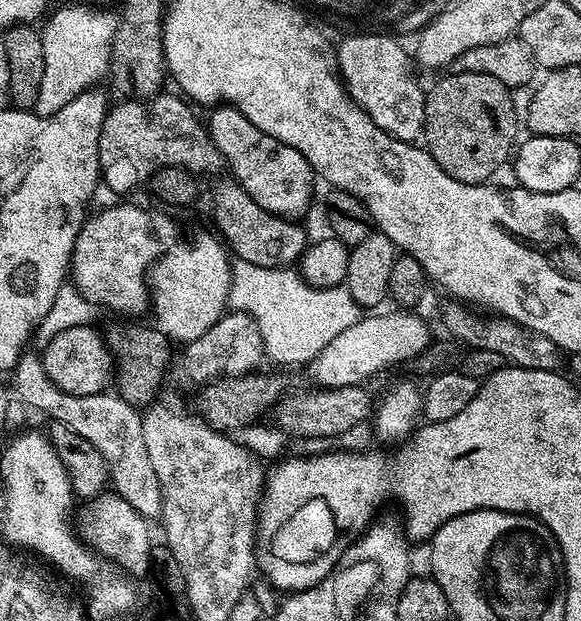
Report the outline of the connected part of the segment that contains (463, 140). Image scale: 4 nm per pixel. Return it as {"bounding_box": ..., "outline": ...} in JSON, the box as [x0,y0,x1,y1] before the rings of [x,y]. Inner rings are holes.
{"bounding_box":[424,72,520,185],"outline":[[[447,72],[434,86],[429,86],[426,94],[426,127],[424,145],[432,159],[448,175],[466,185],[480,185],[491,180],[490,176],[511,156],[515,148],[514,136],[520,129],[520,113],[514,110],[511,90],[507,89],[500,79],[492,79],[492,75],[483,73],[451,73]]]}

